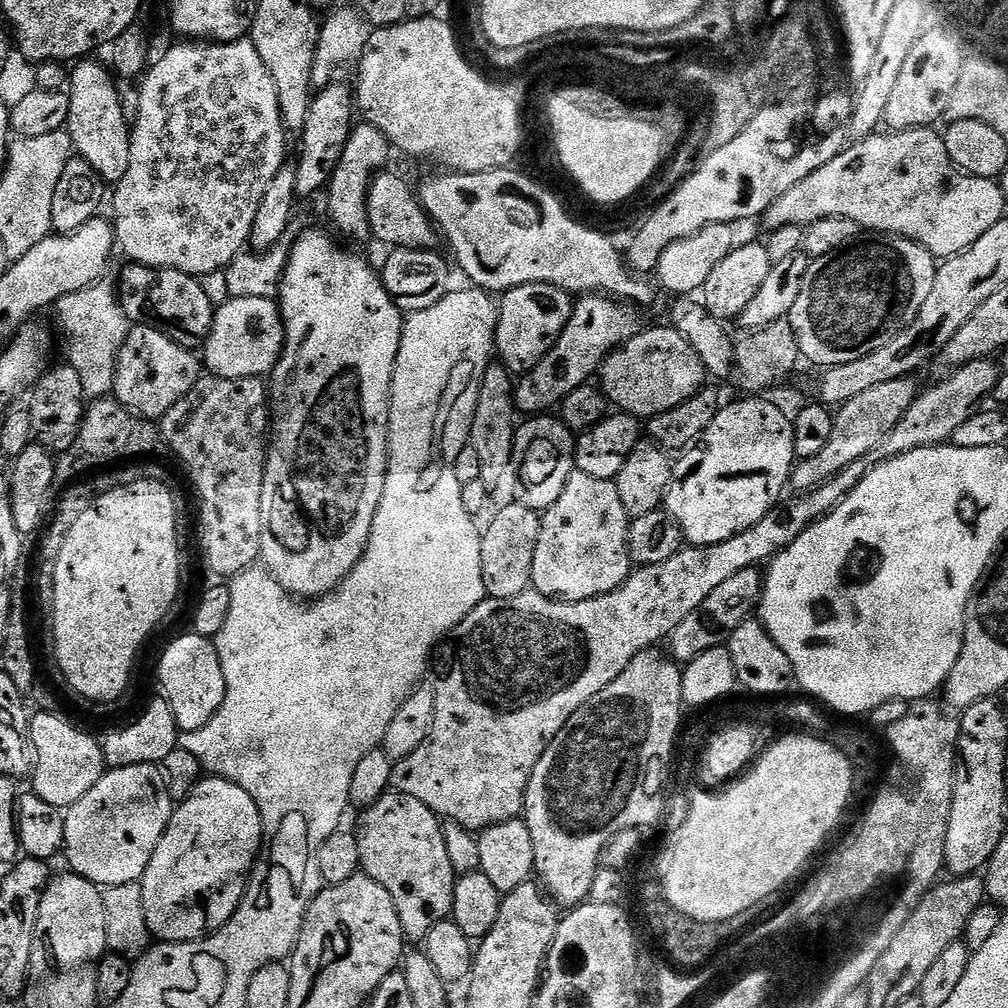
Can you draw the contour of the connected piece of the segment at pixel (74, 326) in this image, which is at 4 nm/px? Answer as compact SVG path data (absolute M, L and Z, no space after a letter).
M105 282L64 297L55 305L54 313L60 319L60 328L68 339L68 356L80 369L84 394L88 398L104 398L113 391L116 378L116 356L126 342L130 321L121 297Z

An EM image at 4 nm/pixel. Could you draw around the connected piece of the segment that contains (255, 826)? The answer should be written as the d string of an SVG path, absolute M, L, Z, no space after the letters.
M204 778L196 785L192 795L183 801L173 811L168 828L162 834L162 838L158 842L158 846L154 850L154 854L150 858L150 866L146 866L142 879L139 881L142 890L142 898L144 899L146 922L151 935L157 941L167 942L170 944L183 944L185 940L202 940L206 936L211 936L222 926L226 926L230 922L230 918L236 913L236 908L242 902L244 893L248 886L248 877L253 868L256 867L257 859L262 851L264 842L264 823L260 817L258 806L254 802L254 798L250 798L250 794L246 794L246 790L242 790L242 786L238 786L229 780L221 780L219 778Z

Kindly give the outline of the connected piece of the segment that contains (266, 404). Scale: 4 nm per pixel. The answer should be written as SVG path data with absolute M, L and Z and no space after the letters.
M221 376L211 378L201 378L178 402L178 406L171 408L165 414L163 420L159 421L158 427L163 443L172 447L172 452L184 463L184 468L188 471L188 476L192 479L192 484L196 487L196 492L200 495L200 548L204 551L204 564L216 575L216 578L231 578L237 576L239 572L245 572L247 568L253 567L260 560L262 550L262 494L264 493L264 475L268 465L268 450L270 447L270 388L261 377L242 378L241 380L231 380Z

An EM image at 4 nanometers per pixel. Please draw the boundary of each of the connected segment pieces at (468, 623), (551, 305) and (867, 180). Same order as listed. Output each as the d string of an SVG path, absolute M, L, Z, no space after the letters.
M867 459L854 461L852 465L842 469L832 480L818 485L811 491L794 495L796 497L793 500L785 499L777 504L766 518L762 518L762 522L750 526L750 530L746 530L726 542L718 542L705 548L681 547L680 551L674 554L674 558L670 558L666 562L637 567L628 577L628 581L613 592L607 592L577 604L571 604L565 600L551 600L550 597L543 596L535 590L523 592L509 600L486 598L452 631L451 636L443 641L442 647L435 653L434 672L436 668L436 677L434 677L434 683L438 706L434 706L434 726L430 730L430 734L426 734L426 742L422 742L422 746L418 746L418 750L414 750L414 754L393 763L391 787L402 794L410 794L410 798L418 798L418 802L430 806L430 810L435 812L437 816L445 821L461 824L463 828L467 828L473 834L479 834L495 824L517 819L524 811L524 795L528 789L528 779L538 762L538 758L542 758L542 754L548 749L548 744L562 730L562 726L566 726L566 722L570 722L573 714L582 706L586 706L586 702L590 702L590 698L594 698L594 694L606 690L606 686L610 686L610 682L614 682L614 678L618 678L618 674L622 674L622 670L626 670L626 666L630 666L630 662L638 653L655 649L659 645L656 644L659 640L660 643L667 641L669 634L674 630L674 626L678 626L678 622L682 622L682 618L686 618L686 614L701 611L704 607L704 600L710 598L710 593L716 587L722 586L722 582L726 582L726 578L738 574L738 570L754 568L771 561L777 552L786 546L790 546L790 542L794 542L794 538L801 536L810 524L815 524L823 516L831 514L852 493L854 486L858 486L861 478L868 473L869 467L870 464Z
M523 284L503 293L498 304L495 351L504 367L513 374L527 374L534 366L538 366L538 362L542 362L542 358L546 358L546 354L556 345L558 338L564 333L564 328L572 317L573 303L573 297L569 293L563 292L561 288L553 284Z
M931 127L910 128L895 133L900 144L916 144L908 152L908 157L901 164L896 164L896 140L892 136L873 134L864 139L857 139L856 145L845 147L839 156L820 165L820 169L810 174L802 182L798 182L782 198L775 200L764 211L762 223L768 230L784 228L788 224L807 226L825 220L831 216L850 218L850 222L858 222L862 230L868 228L872 232L892 232L893 237L913 240L920 244L931 256L947 258L965 252L990 226L1005 219L1004 204L1006 198L1002 194L996 180L987 180L977 176L965 176L960 169L950 162L946 154L946 146L939 131Z

